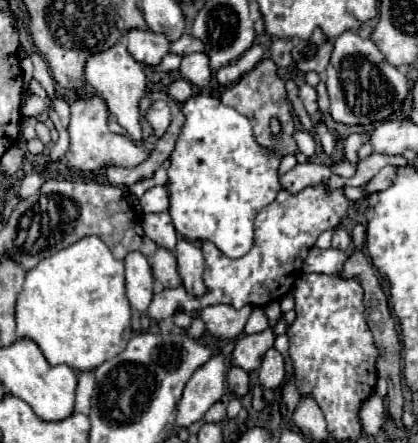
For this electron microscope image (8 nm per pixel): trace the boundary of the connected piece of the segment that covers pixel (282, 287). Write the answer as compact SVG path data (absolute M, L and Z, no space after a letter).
M325 186L305 188L297 194L289 190L281 190L277 198L265 206L255 218L255 242L253 248L241 258L227 258L219 252L213 242L201 242L201 250L205 256L205 286L207 292L203 296L193 296L185 290L185 286L163 290L153 294L149 316L157 322L171 318L175 312L199 312L211 304L229 304L237 310L243 306L257 306L263 308L271 302L279 302L293 290L295 280L301 276L301 268L305 262L305 254L315 246L321 232L337 228L341 218L349 208L347 198L341 190L331 194L325 192Z

